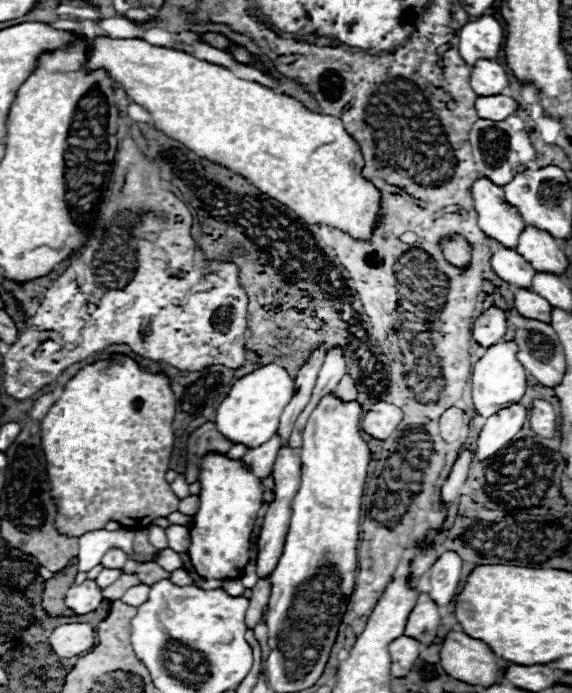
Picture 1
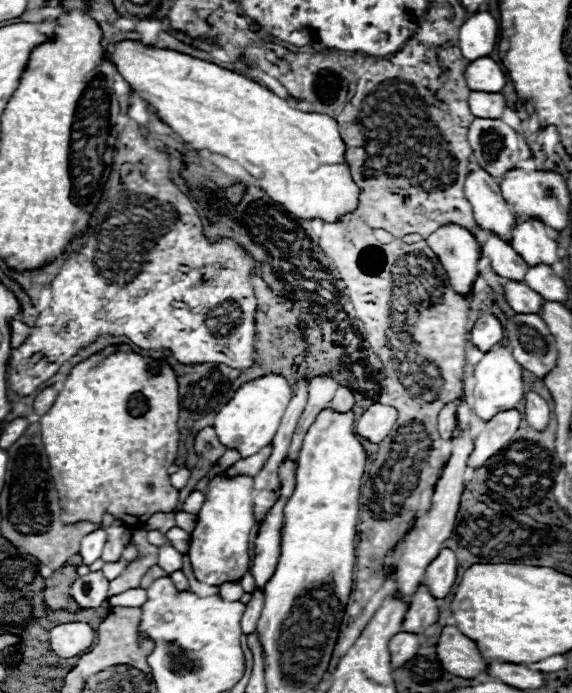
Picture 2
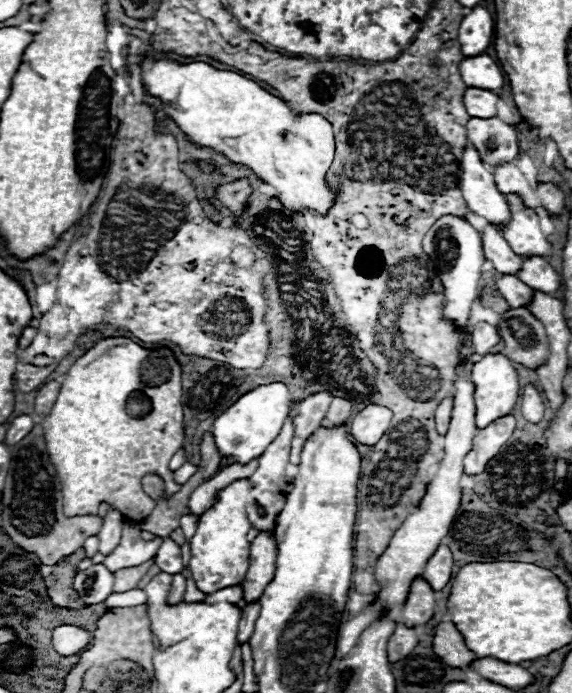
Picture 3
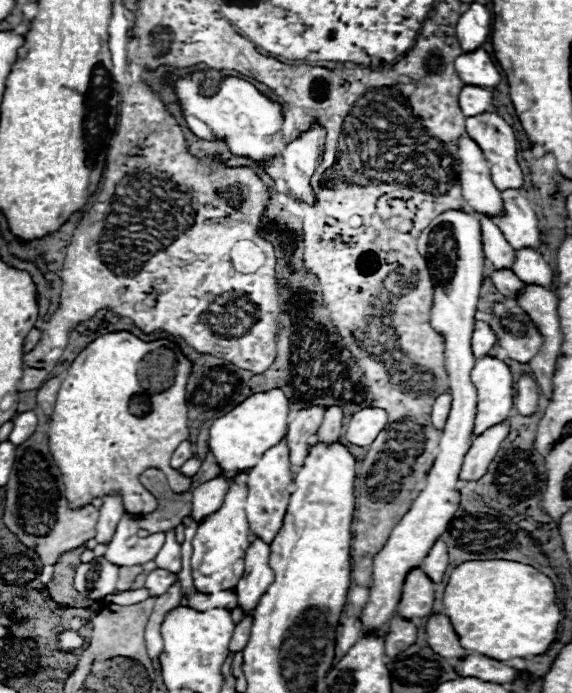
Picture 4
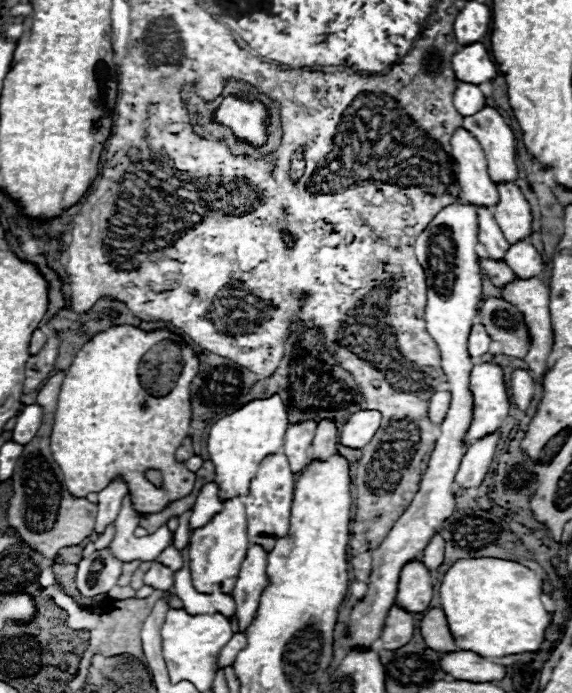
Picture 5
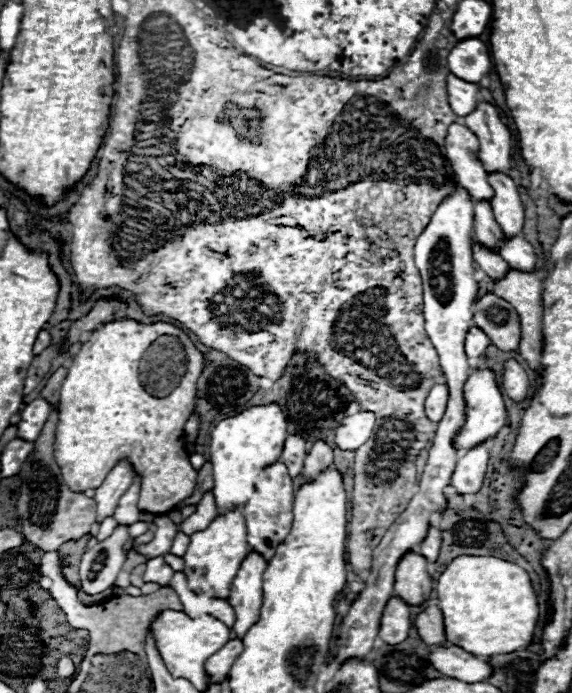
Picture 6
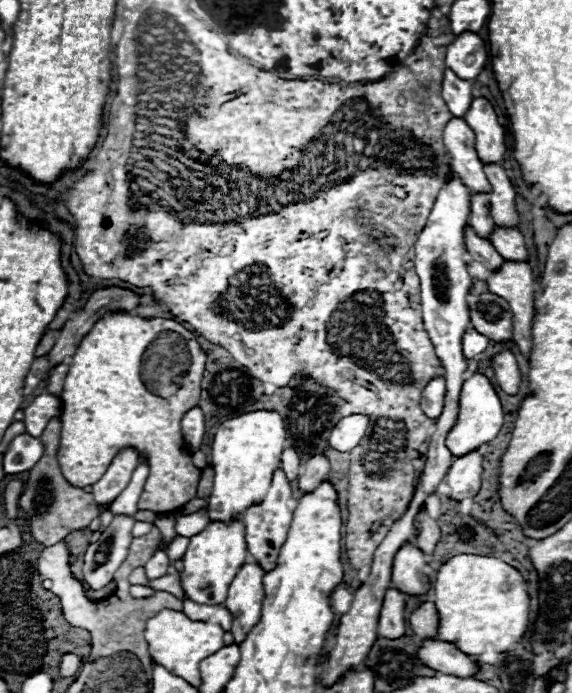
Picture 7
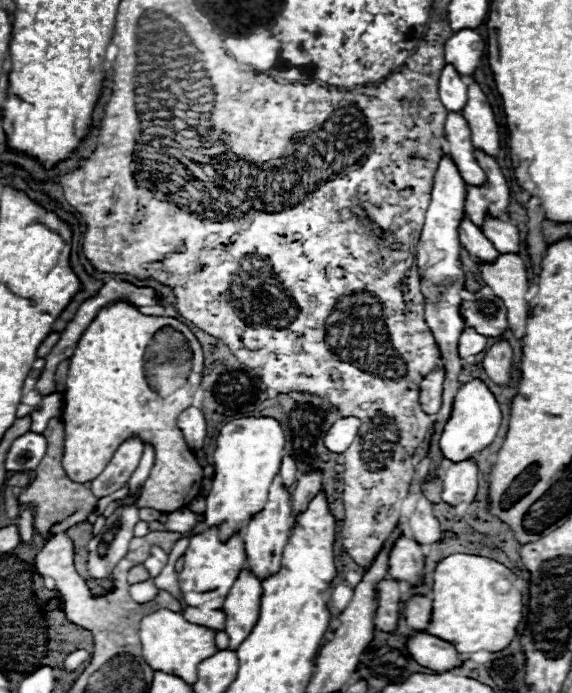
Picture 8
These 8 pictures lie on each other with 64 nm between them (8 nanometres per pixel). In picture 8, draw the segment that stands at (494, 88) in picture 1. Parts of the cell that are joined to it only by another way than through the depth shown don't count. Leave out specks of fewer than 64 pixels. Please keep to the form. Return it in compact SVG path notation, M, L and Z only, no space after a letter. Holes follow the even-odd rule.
M464 28L446 40L444 60L446 64L454 64L460 76L474 76L484 56L484 48L484 38L476 30Z

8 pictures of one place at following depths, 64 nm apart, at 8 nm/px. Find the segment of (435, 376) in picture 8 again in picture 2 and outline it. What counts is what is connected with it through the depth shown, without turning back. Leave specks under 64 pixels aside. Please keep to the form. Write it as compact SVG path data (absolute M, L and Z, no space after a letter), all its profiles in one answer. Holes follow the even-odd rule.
M446 404L438 414L438 432L444 440L450 440L456 430L456 404Z

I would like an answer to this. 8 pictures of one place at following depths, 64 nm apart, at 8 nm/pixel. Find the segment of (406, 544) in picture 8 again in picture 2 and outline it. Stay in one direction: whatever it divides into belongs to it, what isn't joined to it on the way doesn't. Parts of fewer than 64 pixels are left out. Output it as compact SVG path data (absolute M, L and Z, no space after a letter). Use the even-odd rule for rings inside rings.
M420 588L410 602L410 610L404 616L404 632L414 632L414 634L424 634L428 626L438 622L438 606L436 606L436 598Z

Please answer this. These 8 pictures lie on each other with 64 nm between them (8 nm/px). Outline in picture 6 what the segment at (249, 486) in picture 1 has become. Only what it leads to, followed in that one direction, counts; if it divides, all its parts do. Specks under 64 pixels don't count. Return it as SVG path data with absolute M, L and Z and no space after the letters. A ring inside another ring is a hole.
M234 506L226 514L216 516L206 530L194 532L190 536L188 550L184 554L184 574L188 578L188 584L194 592L210 598L228 598L232 580L242 564L242 560L248 556L250 546L246 544L246 520L242 516L240 506Z

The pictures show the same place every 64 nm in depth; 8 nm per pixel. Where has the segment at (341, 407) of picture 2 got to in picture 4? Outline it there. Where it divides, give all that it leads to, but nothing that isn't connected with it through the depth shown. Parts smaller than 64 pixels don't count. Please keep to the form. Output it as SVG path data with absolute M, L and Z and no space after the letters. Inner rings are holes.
M330 406L324 414L322 426L318 428L318 438L322 442L336 442L342 438L342 420L344 420L344 410L340 406Z

